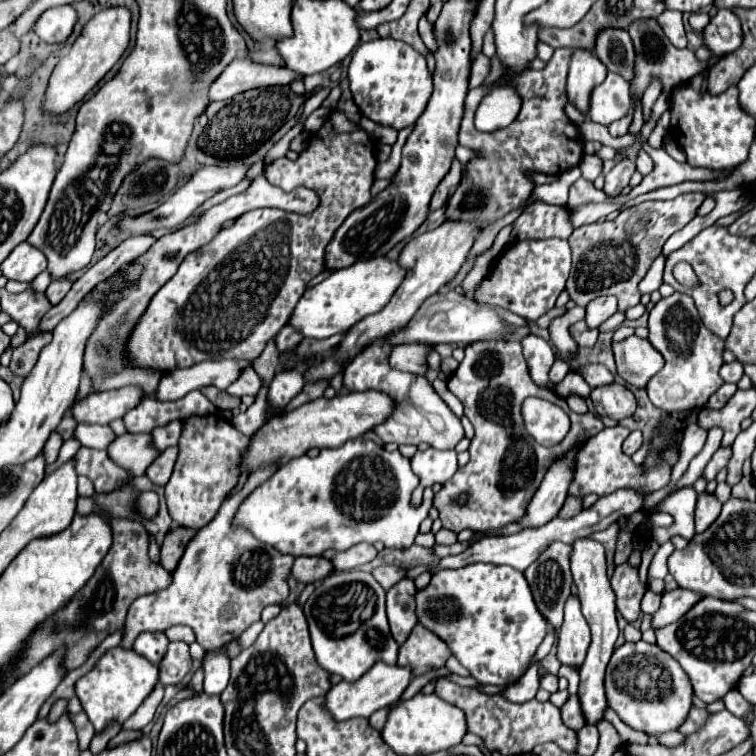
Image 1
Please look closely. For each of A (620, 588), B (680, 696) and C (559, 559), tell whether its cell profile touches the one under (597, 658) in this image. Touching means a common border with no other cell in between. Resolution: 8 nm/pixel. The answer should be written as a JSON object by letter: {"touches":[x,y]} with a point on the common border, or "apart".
{"A":{"touches":[614,595]},"B":{"touches":[604,678]},"C":{"touches":[569,564]}}

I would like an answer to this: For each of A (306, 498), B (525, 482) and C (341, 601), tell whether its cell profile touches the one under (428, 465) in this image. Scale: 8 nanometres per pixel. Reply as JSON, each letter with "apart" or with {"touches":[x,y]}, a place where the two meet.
{"A":{"touches":[416,487]},"B":{"touches":[451,476]},"C":"apart"}

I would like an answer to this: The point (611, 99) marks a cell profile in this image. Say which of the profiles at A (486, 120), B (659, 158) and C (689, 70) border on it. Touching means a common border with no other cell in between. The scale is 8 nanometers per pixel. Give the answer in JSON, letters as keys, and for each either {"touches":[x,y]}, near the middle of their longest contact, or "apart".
{"A":"apart","B":"apart","C":{"touches":[628,107]}}

